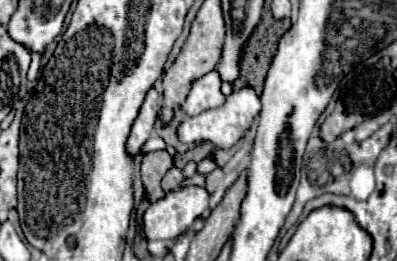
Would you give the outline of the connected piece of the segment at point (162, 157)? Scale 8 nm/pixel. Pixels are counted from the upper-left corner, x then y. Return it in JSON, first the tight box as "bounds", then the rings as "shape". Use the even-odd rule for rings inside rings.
{"bounds":[142,151,174,203],"shape":[[[152,151],[142,157],[142,183],[144,183],[146,197],[150,203],[154,203],[154,201],[162,199],[162,195],[166,195],[160,187],[160,181],[172,165],[174,165],[172,157],[166,151]]]}

